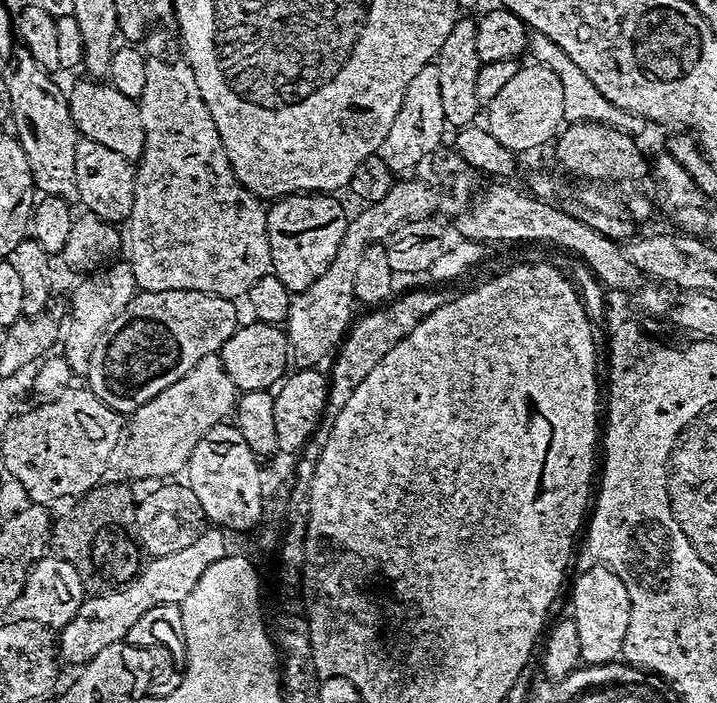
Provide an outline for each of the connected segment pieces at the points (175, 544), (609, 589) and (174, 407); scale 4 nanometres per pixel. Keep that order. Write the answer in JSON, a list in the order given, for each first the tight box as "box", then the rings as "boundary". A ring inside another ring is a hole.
[{"box":[136,482,206,558],"boundary":[[[176,482],[161,483],[164,484],[161,488],[154,489],[136,506],[136,538],[141,549],[152,558],[186,550],[186,546],[190,546],[190,542],[194,542],[206,530],[202,502],[198,502],[194,490],[190,490],[184,482],[172,483]]]},{"box":[570,563,630,665],"boundary":[[[593,563],[589,572],[584,572],[572,584],[572,608],[570,618],[578,626],[578,642],[580,643],[580,658],[585,665],[610,664],[623,653],[626,626],[630,626],[630,594],[626,594],[626,586],[622,578],[605,564]]]},{"box":[122,355,238,480],"boundary":[[[219,355],[207,356],[190,370],[174,386],[166,386],[162,394],[150,398],[137,412],[131,413],[126,424],[126,435],[122,440],[122,452],[124,448],[124,468],[136,480],[148,480],[151,476],[164,476],[160,478],[172,478],[175,472],[183,473],[188,466],[188,459],[198,446],[198,442],[211,430],[214,425],[225,423],[233,415],[238,399],[238,389],[230,380],[230,374],[222,366]]]}]

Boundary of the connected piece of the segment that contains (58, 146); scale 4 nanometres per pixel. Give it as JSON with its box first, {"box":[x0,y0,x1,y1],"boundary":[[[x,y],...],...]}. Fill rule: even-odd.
{"box":[6,50,81,202],"boundary":[[[26,50],[21,51],[21,56],[15,57],[16,69],[7,73],[6,79],[9,88],[8,102],[11,109],[11,123],[16,123],[14,135],[19,140],[22,150],[26,150],[26,162],[30,162],[32,181],[36,184],[37,193],[44,196],[57,196],[69,202],[79,201],[78,178],[74,178],[74,150],[81,140],[81,135],[76,130],[76,123],[70,114],[70,106],[65,89],[56,85],[57,77],[47,72]]]}

